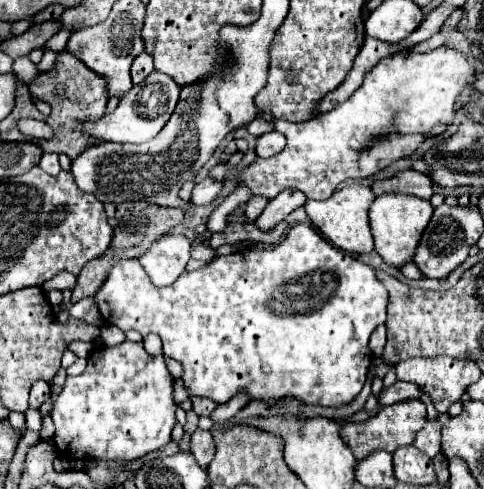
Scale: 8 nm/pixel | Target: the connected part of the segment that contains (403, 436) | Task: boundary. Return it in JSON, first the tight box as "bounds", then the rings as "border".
{"bounds":[340,400,426,460],"border":[[[418,400],[418,402],[398,402],[392,406],[384,406],[378,416],[360,422],[360,424],[344,424],[340,428],[340,436],[342,440],[350,446],[350,450],[354,452],[356,460],[364,460],[366,456],[370,456],[376,450],[386,450],[386,452],[394,452],[400,446],[408,446],[414,442],[418,430],[424,428],[426,424],[426,406]]]}

